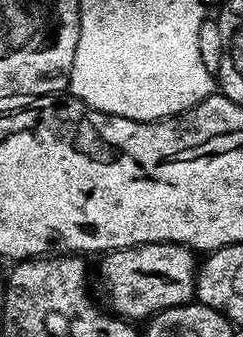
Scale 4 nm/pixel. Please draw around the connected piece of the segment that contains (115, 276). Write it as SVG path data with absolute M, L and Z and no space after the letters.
M145 243L122 251L108 251L100 262L98 275L102 278L102 291L110 302L109 310L121 318L145 321L158 311L184 305L195 298L196 255L179 243Z

